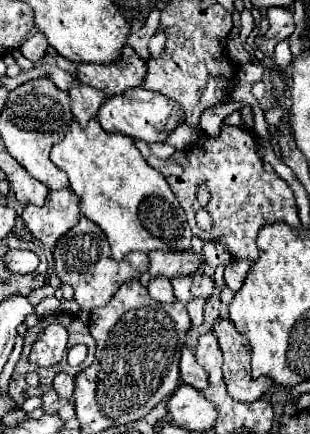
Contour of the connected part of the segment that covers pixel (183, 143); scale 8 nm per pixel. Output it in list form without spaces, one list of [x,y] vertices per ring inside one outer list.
[[[187,124],[179,125],[175,130],[168,134],[166,139],[167,144],[177,148],[188,148],[197,139],[197,130]]]

